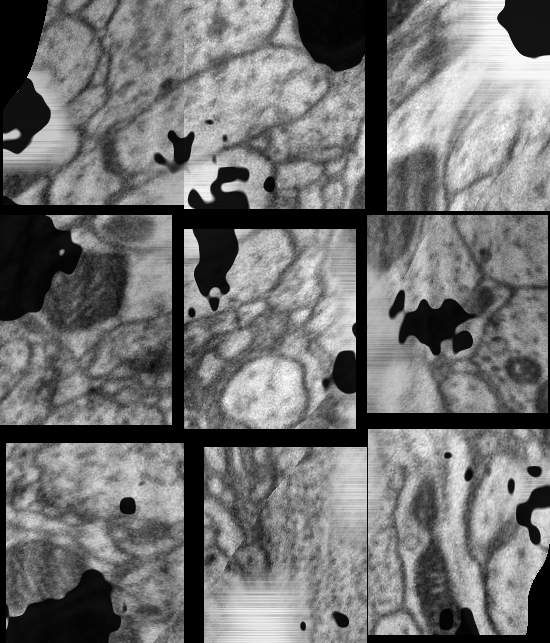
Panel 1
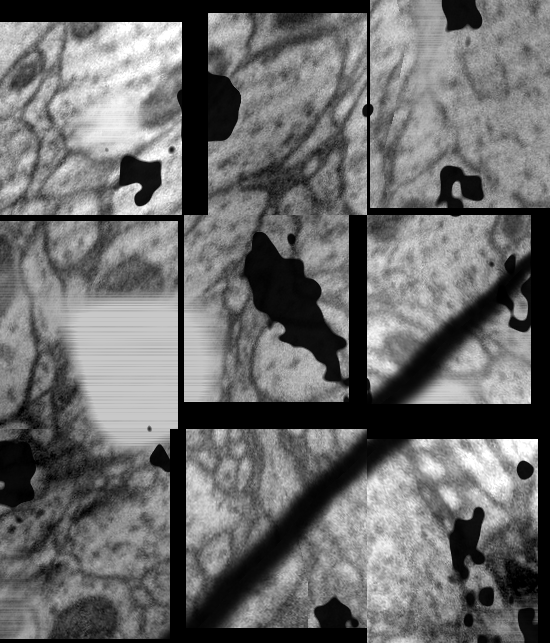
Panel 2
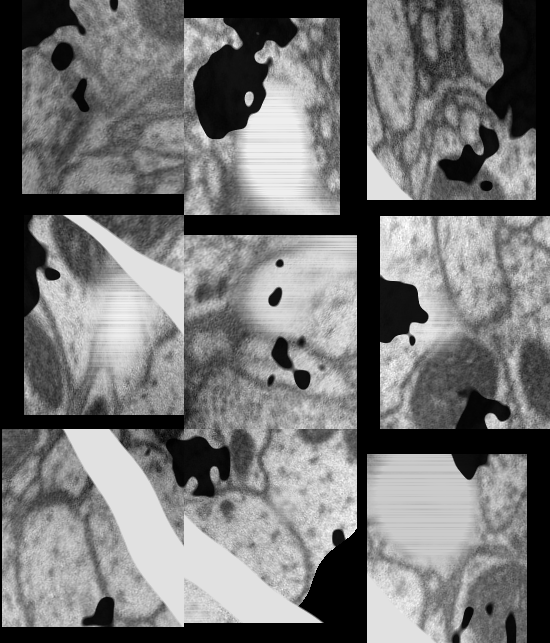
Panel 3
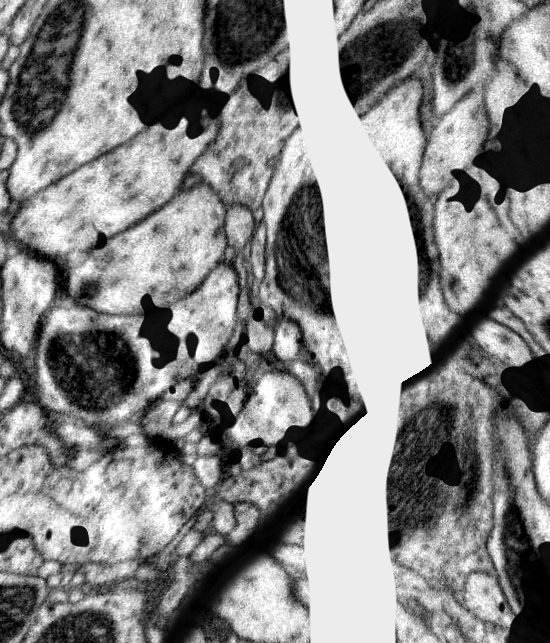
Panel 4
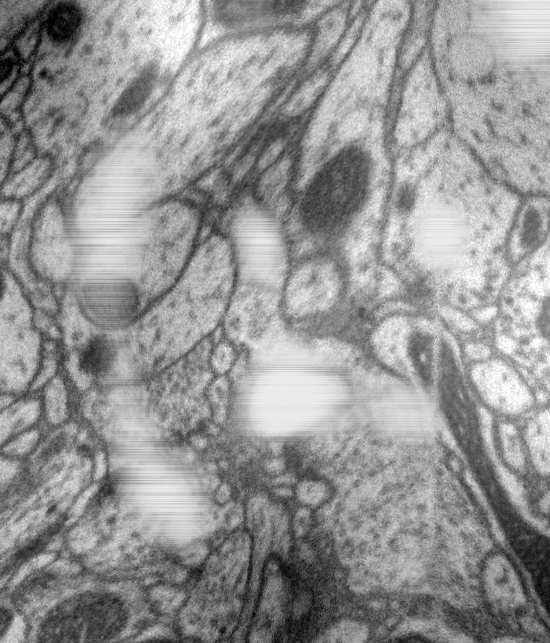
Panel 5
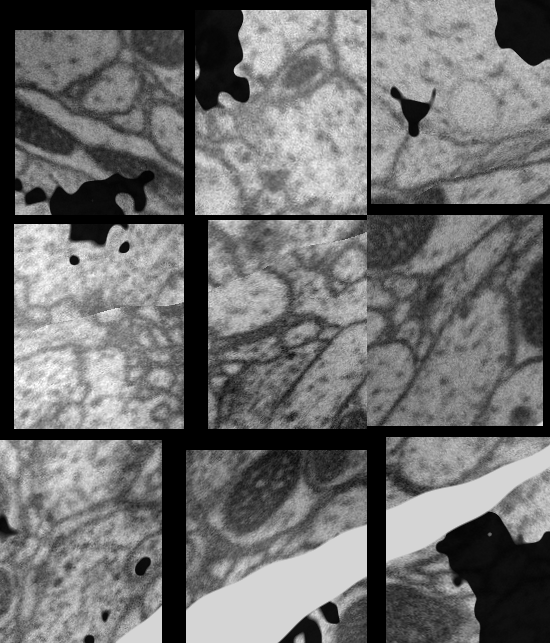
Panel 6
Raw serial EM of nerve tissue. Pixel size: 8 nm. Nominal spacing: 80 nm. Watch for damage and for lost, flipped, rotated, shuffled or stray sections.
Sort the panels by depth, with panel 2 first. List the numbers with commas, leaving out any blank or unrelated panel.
2, 5, 6, 1, 3, 4

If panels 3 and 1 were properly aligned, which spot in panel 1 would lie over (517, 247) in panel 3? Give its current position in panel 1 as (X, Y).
(277, 143)

